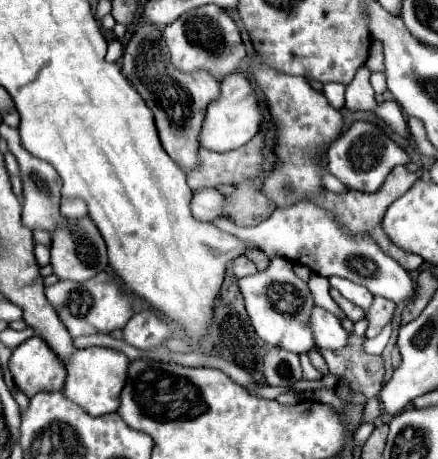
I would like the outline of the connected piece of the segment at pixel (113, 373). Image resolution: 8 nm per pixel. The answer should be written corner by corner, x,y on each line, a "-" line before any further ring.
106,347
78,349
66,363
68,377
62,393
92,417
116,411
120,405
120,389
124,387
128,375
128,365
130,365
128,357
114,349
106,349

